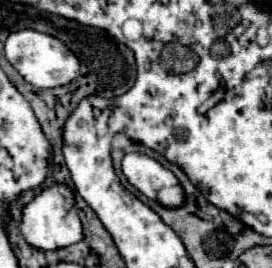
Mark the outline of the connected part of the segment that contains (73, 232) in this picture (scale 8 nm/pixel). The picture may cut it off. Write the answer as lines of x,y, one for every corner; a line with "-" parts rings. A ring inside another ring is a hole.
52,184
50,188
44,188
40,194
36,194
24,208
20,218
20,232
22,238
40,250
58,250
64,246
70,246
78,240
83,240
82,224
76,212
76,204
70,202
58,184

